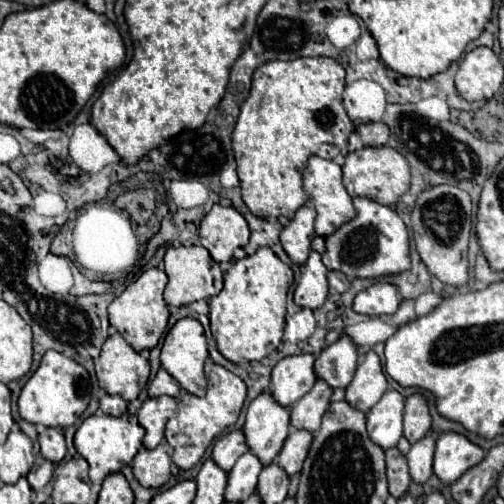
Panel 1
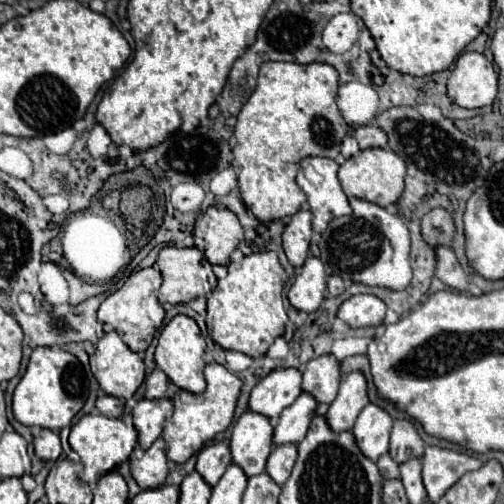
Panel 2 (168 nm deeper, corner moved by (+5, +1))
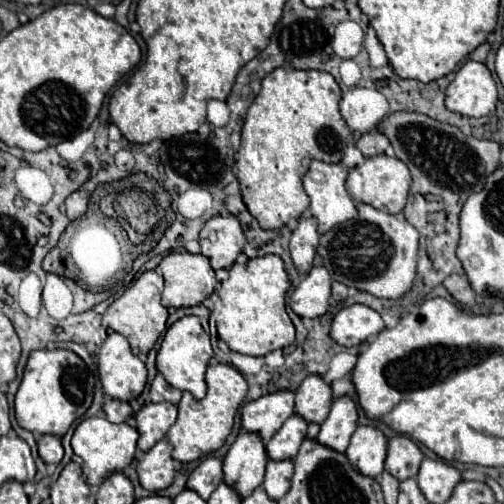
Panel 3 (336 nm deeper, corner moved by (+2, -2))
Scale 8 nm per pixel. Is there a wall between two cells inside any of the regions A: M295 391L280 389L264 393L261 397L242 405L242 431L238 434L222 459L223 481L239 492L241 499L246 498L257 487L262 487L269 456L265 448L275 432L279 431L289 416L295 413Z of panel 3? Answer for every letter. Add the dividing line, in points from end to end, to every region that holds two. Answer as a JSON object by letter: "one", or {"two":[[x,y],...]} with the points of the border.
{"A":{"two":[[242,429],[258,433],[265,441]]}}

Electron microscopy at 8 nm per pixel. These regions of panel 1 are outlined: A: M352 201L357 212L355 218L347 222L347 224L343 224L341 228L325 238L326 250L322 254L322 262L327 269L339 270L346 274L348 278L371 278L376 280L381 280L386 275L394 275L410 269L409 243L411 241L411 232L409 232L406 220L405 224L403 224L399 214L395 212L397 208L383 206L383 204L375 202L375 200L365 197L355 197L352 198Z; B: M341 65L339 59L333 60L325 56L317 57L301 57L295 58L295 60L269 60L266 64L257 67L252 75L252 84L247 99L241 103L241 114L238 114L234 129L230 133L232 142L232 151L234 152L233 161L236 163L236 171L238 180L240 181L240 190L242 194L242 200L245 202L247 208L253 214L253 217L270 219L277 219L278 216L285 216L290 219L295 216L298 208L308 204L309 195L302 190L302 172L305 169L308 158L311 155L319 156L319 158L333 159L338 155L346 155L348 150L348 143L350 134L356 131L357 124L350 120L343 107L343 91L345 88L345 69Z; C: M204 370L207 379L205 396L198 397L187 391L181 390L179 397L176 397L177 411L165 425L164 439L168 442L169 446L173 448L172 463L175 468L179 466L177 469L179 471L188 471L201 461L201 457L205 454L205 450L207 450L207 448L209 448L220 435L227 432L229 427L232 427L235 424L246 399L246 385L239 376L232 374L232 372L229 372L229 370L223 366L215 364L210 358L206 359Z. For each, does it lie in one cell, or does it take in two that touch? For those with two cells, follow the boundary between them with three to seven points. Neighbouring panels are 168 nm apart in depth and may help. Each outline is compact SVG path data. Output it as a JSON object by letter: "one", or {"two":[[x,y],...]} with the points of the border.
{"A":"one","B":"one","C":"one"}

